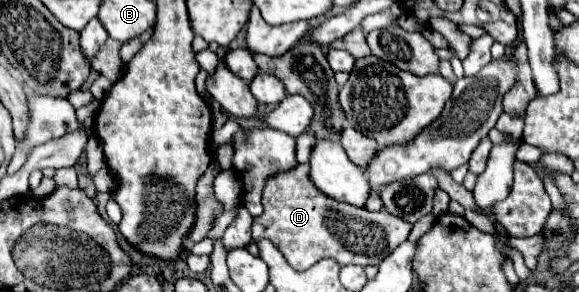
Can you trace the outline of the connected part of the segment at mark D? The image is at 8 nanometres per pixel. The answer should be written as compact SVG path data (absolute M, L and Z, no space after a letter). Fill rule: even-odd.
M297 165L291 171L283 171L281 175L271 175L271 179L267 179L263 187L261 203L263 213L253 221L253 241L271 239L271 243L275 243L275 247L283 253L283 257L295 271L309 269L311 265L327 257L335 259L339 265L379 265L399 243L407 239L411 231L411 223L387 213L385 209L367 211L365 207L355 207L329 199L309 181L309 165Z

